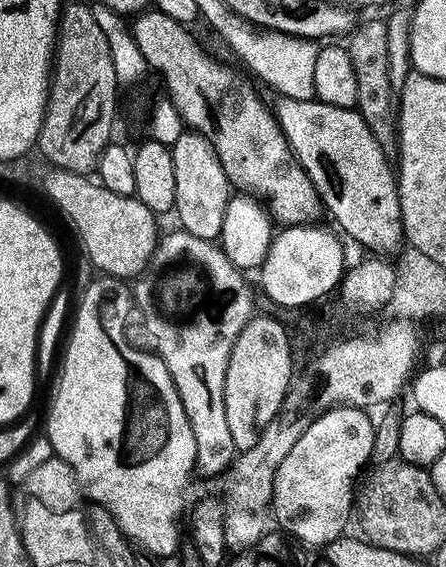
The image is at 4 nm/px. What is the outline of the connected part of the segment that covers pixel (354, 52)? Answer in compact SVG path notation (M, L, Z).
M382 17L360 21L349 35L346 43L349 60L353 60L353 72L357 76L357 100L355 106L376 137L377 143L388 155L394 155L399 145L397 129L397 93L389 84L387 23Z

